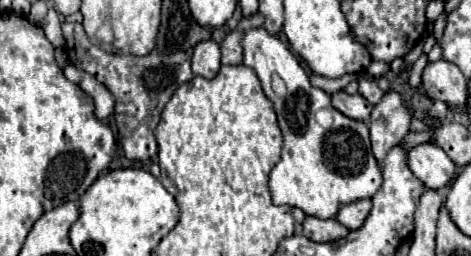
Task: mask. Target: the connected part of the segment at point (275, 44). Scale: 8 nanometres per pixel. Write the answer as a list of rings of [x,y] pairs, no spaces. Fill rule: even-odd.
[[[250,28],[244,32],[244,64],[258,76],[264,94],[274,104],[278,124],[284,136],[284,148],[280,162],[270,172],[270,192],[274,204],[288,204],[302,208],[308,216],[334,218],[340,206],[360,198],[370,198],[382,184],[382,168],[370,150],[368,126],[360,120],[352,120],[332,108],[330,96],[314,88],[306,70],[296,56],[264,28]],[[274,76],[278,76],[286,92],[274,90]],[[330,108],[332,126],[324,128],[316,124],[316,112]]]

